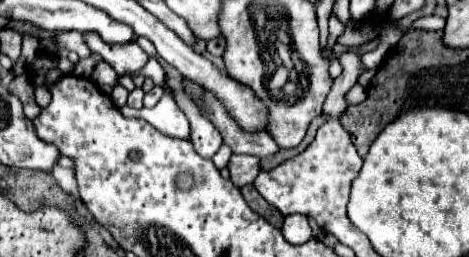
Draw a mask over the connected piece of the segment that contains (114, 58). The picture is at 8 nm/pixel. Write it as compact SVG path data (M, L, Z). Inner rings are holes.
M86 34L86 44L88 48L102 56L118 74L118 84L124 86L129 92L134 90L135 85L133 79L124 74L136 74L144 68L144 64L148 62L148 54L138 46L134 40L126 42L126 44L108 44L102 38L98 38L100 34Z

